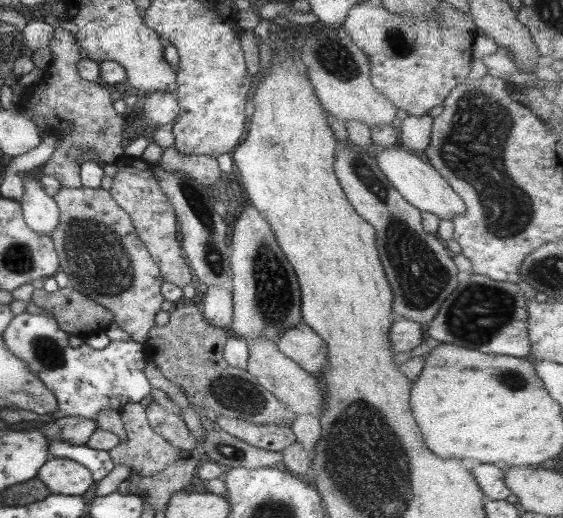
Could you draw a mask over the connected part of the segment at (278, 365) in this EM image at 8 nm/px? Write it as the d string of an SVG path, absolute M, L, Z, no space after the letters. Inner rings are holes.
M260 337L249 341L247 344L248 360L246 371L256 379L257 384L266 389L294 415L307 415L316 411L321 414L324 398L315 378L303 371L294 361L281 355L273 341Z

